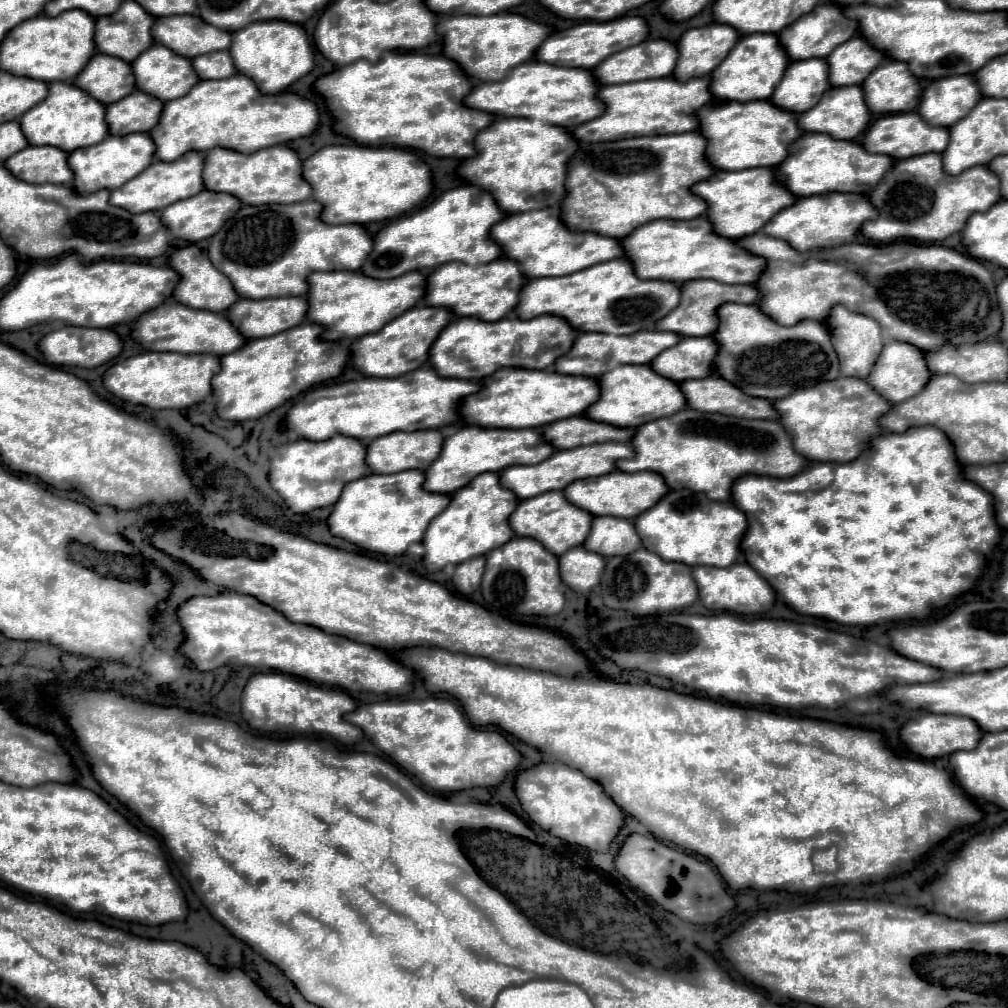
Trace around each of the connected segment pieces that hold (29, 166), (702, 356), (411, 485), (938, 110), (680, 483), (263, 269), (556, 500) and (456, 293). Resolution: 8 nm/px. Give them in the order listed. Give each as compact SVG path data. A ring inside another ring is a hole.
M26 147L18 153L14 153L6 163L6 169L12 175L18 175L18 179L26 179L26 183L60 183L70 185L72 183L72 169L68 167L68 153L58 147Z
M682 337L678 345L658 353L648 365L658 375L672 381L702 379L710 375L710 363L716 357L716 343L708 337Z
M400 471L394 475L364 475L346 483L326 523L332 535L342 537L366 551L402 555L410 543L422 541L430 519L446 507L446 495L430 495L422 489L422 471Z
M956 75L950 79L932 81L920 99L916 113L928 125L952 127L962 115L968 115L982 99L972 75Z
M694 409L678 411L678 415L670 415L670 419L656 419L654 423L644 423L642 427L636 427L630 445L634 449L634 457L618 461L616 469L624 473L652 471L658 473L670 489L698 491L714 501L730 501L730 487L734 479L738 479L740 475L792 477L806 465L806 459L802 459L802 455L794 451L790 435L784 431L784 427L778 421L738 419L718 413L700 413Z
M306 199L292 205L244 205L222 231L212 235L208 245L208 259L222 271L234 291L244 299L268 299L274 295L306 295L306 277L314 271L358 271L372 251L372 237L360 225L330 227L320 221L322 205Z
M548 491L542 495L536 495L534 499L524 499L518 503L516 511L510 515L510 527L516 537L530 537L538 539L546 551L554 555L562 555L572 547L578 547L584 543L588 531L590 531L592 515L584 509L578 509L576 505L568 503L562 491Z
M496 259L494 263L484 263L478 267L446 263L442 267L436 267L426 277L424 303L430 307L446 307L458 317L474 315L476 319L498 321L512 311L524 283L526 277L520 273L520 267L510 259Z

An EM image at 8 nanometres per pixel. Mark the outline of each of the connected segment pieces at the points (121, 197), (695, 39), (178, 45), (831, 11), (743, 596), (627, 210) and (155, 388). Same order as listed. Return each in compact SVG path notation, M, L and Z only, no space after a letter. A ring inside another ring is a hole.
M190 151L190 153L182 155L182 159L176 159L170 163L152 161L140 175L130 179L122 187L110 191L110 203L126 209L130 213L146 213L146 211L162 211L164 207L168 207L176 201L188 199L188 197L192 197L204 189L202 159L204 159L202 153Z
M706 25L686 31L678 45L678 59L672 77L678 81L706 77L740 39L738 31L728 25Z
M172 15L154 21L152 39L176 55L192 59L210 51L228 49L232 35L210 27L196 15Z
M824 1L820 5L816 5L810 13L802 15L796 23L788 25L786 29L782 29L778 33L778 43L782 43L782 49L786 51L790 61L802 61L802 59L812 59L812 57L826 57L832 53L834 47L838 47L840 43L848 41L850 37L858 35L858 23L856 21L844 21L842 13L840 13L840 5Z
M738 561L724 569L694 567L692 579L698 587L698 599L702 601L704 607L712 611L730 611L736 615L756 615L756 613L768 611L774 603L774 591L746 561Z
M696 131L580 145L570 157L570 163L566 163L566 199L560 203L562 225L570 227L570 231L594 231L598 235L622 239L638 225L654 219L694 219L704 215L706 203L690 193L694 183L714 173L714 167L710 167L704 157L704 149L706 141Z
M140 353L114 363L104 375L102 385L118 399L148 409L186 409L210 391L210 379L218 373L216 355L184 355L184 353Z

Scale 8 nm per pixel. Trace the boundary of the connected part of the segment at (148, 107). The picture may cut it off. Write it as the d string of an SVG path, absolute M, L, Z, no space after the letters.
M134 91L118 103L106 105L106 125L110 135L128 135L128 133L146 133L150 131L162 113L162 101Z

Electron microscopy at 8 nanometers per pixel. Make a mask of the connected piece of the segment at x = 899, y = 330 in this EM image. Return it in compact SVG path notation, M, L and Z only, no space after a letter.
M760 231L740 237L738 243L742 243L746 251L754 251L754 255L762 255L766 259L762 279L754 283L754 287L762 291L762 299L758 299L756 307L782 325L794 325L802 319L814 319L818 323L824 323L830 309L842 303L850 311L864 313L876 319L890 339L906 341L922 351L938 349L946 341L978 343L984 339L996 339L1002 327L1002 315L994 295L996 285L990 271L980 261L970 259L968 255L962 255L948 247L896 243L894 249L880 249L864 243L848 243L840 247L824 247L800 253L782 239L762 235Z

